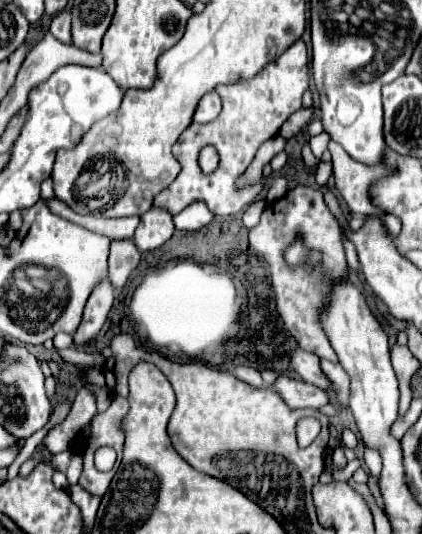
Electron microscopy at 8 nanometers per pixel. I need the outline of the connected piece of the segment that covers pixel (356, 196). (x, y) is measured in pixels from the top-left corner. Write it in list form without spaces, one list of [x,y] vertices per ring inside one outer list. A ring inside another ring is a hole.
[[[337,142],[327,144],[333,156],[333,182],[335,188],[341,192],[343,200],[357,214],[373,214],[375,206],[367,198],[367,188],[373,180],[391,174],[385,166],[363,166],[355,162]]]

